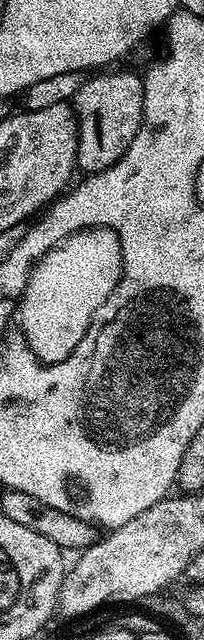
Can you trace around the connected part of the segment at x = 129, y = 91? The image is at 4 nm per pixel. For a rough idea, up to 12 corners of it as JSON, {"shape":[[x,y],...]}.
{"shape":[[88,76],[73,98],[77,165],[117,163],[143,122],[143,78]]}

